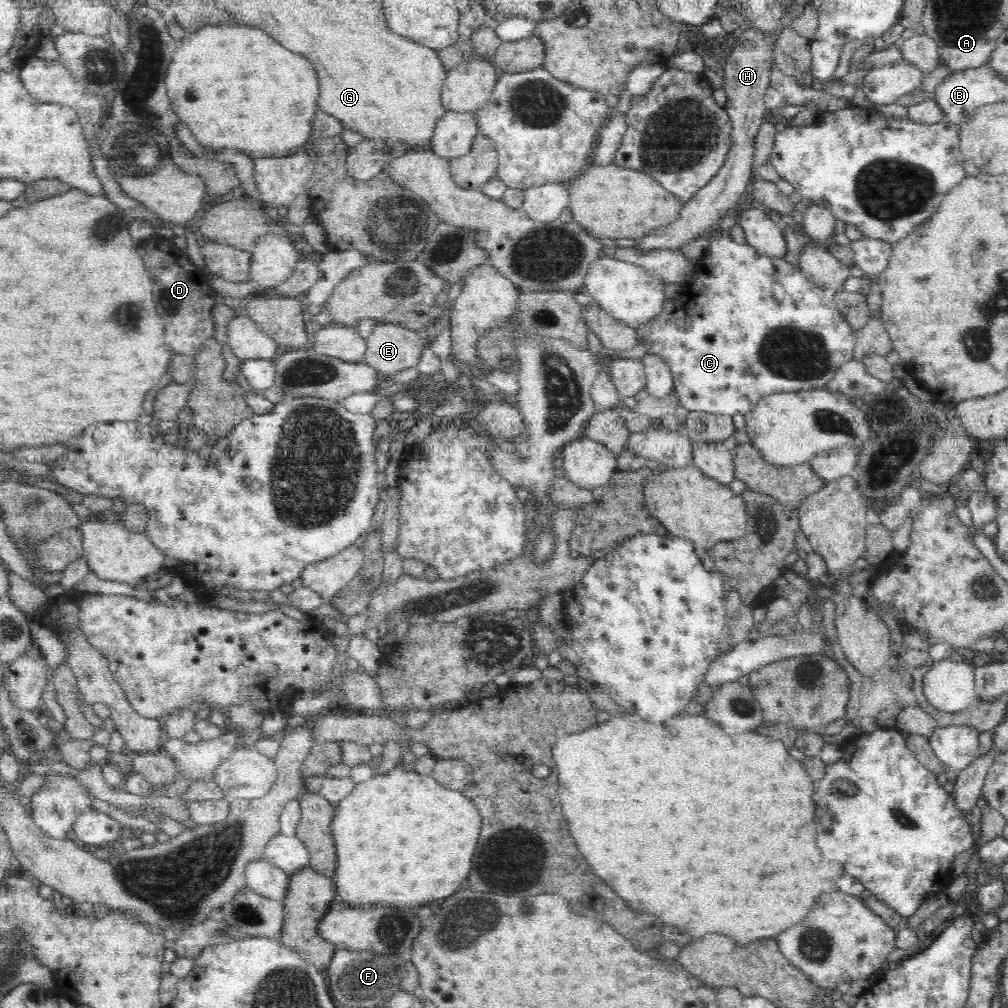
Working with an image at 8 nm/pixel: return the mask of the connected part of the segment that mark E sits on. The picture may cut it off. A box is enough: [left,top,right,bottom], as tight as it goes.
[363,323,426,378]

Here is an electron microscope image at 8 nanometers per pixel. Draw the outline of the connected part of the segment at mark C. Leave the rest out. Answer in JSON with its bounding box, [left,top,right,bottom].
[637,229,856,417]

